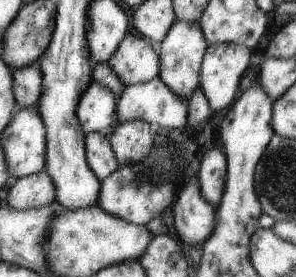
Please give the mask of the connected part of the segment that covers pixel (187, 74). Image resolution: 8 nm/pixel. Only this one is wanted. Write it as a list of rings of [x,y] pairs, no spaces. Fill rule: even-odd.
[[[175,19],[159,42],[160,52],[157,53],[159,72],[157,76],[174,95],[186,98],[187,101],[192,92],[199,87],[199,69],[208,45],[202,37],[200,26],[198,22]]]

